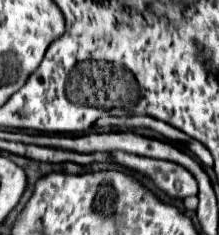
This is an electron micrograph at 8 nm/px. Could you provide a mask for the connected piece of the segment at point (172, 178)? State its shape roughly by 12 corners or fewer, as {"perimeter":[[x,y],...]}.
{"perimeter":[[128,154],[128,168],[150,176],[172,198],[198,194],[174,162]]}

